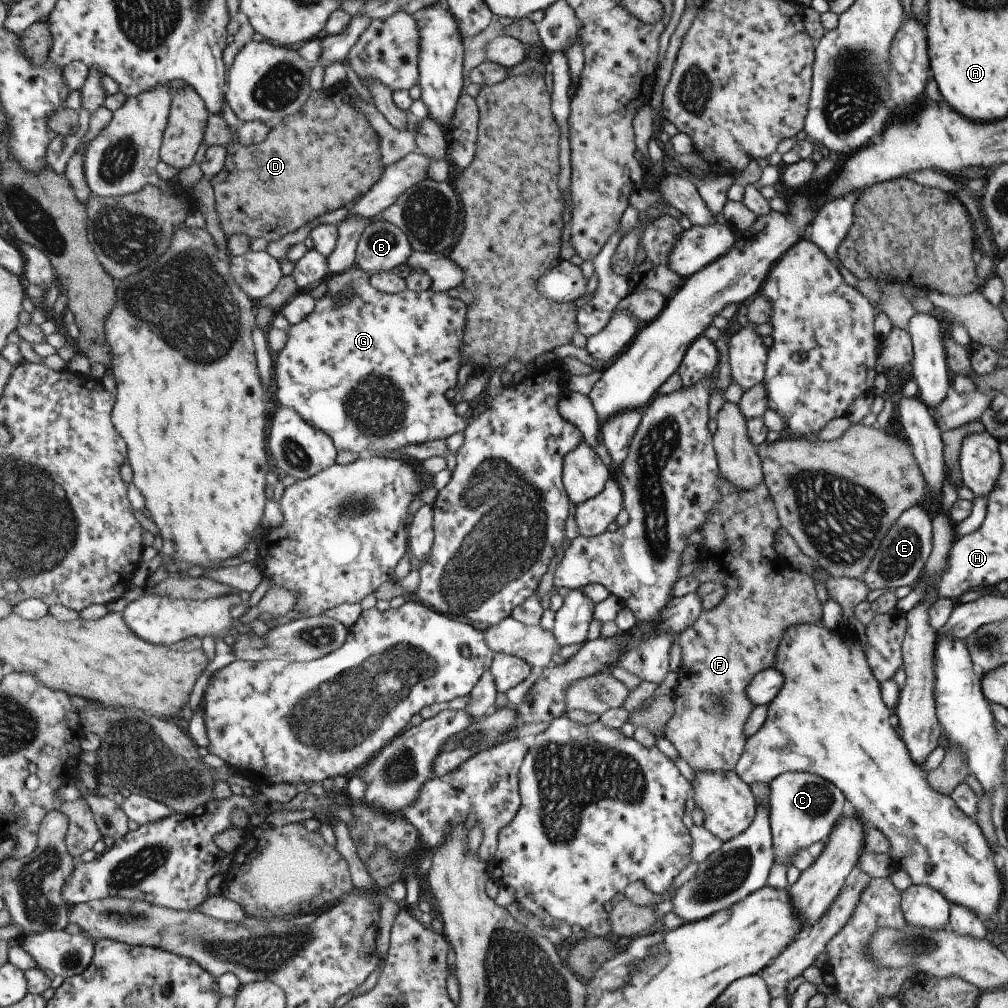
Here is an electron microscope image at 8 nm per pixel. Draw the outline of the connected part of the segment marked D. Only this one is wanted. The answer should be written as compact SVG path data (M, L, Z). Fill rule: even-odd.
M346 83L312 91L309 99L293 114L283 116L270 126L270 133L258 144L227 145L224 166L210 180L215 195L219 228L225 236L243 234L247 238L263 238L269 243L296 231L315 217L345 206L365 195L381 178L385 166L381 162L378 137L347 96Z

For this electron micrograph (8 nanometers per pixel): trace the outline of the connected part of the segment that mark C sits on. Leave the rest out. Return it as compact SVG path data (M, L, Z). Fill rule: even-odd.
M788 771L777 776L768 784L769 828L773 850L773 864L791 866L789 858L819 841L825 842L833 826L837 826L839 816L845 806L843 794L827 780L815 774Z

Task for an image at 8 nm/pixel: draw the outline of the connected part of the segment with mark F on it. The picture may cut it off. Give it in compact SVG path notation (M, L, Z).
M721 478L721 484L717 484L717 490L719 490L719 500L713 504L713 508L709 510L709 516L705 516L705 524L701 528L701 536L703 536L703 542L698 545L698 559L696 560L697 566L693 570L693 578L697 578L699 583L707 583L708 581L717 581L725 586L725 596L723 600L710 610L705 610L693 624L688 628L685 628L677 637L676 643L679 645L681 652L681 667L679 668L677 675L677 686L671 693L673 702L673 715L665 724L663 731L664 736L671 742L671 745L677 750L677 755L683 759L687 765L693 770L693 772L729 772L733 771L741 752L743 751L747 736L743 736L743 724L747 720L747 716L753 712L753 702L749 702L749 698L745 696L747 692L747 684L750 684L757 672L763 672L773 666L775 662L775 656L777 656L777 646L779 646L779 640L781 636L785 634L785 630L789 630L792 626L799 626L799 624L815 624L815 622L821 621L822 617L822 605L817 600L815 594L815 584L812 582L811 577L803 572L799 572L796 569L792 569L787 562L775 562L772 559L777 558L776 553L773 550L773 534L775 530L780 528L777 514L769 496L769 492L765 486L761 483L757 488L751 488L751 490L737 490L735 486L729 486L727 480Z

